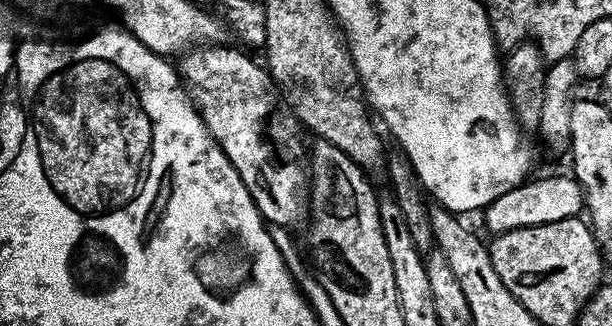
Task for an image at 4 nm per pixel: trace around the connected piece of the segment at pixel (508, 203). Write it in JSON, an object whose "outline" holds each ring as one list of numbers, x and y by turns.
{"outline":[[565,173,565,175,549,175,546,179,530,178,519,186,511,188,507,193,495,197,495,201,491,201,484,207,483,216,485,215,485,227,490,231,490,236,496,237,511,229,576,219,582,211,581,187,572,174]]}

